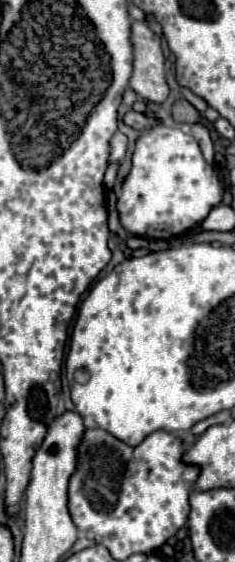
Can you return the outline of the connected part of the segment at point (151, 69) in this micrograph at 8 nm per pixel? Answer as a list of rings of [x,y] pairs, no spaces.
[[[135,21],[131,27],[133,43],[133,75],[129,87],[151,103],[163,103],[169,95],[165,81],[165,57],[161,53],[161,39],[145,21]]]

